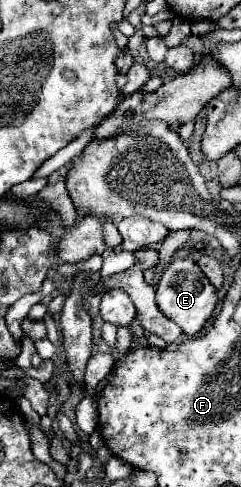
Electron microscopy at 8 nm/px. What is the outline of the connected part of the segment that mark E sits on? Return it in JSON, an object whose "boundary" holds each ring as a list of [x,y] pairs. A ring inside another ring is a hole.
{"boundary":[[[175,257],[163,269],[161,279],[157,283],[157,305],[171,321],[175,321],[183,329],[183,333],[197,335],[203,329],[203,325],[207,323],[207,319],[211,317],[215,303],[217,303],[217,291],[193,259]]]}

